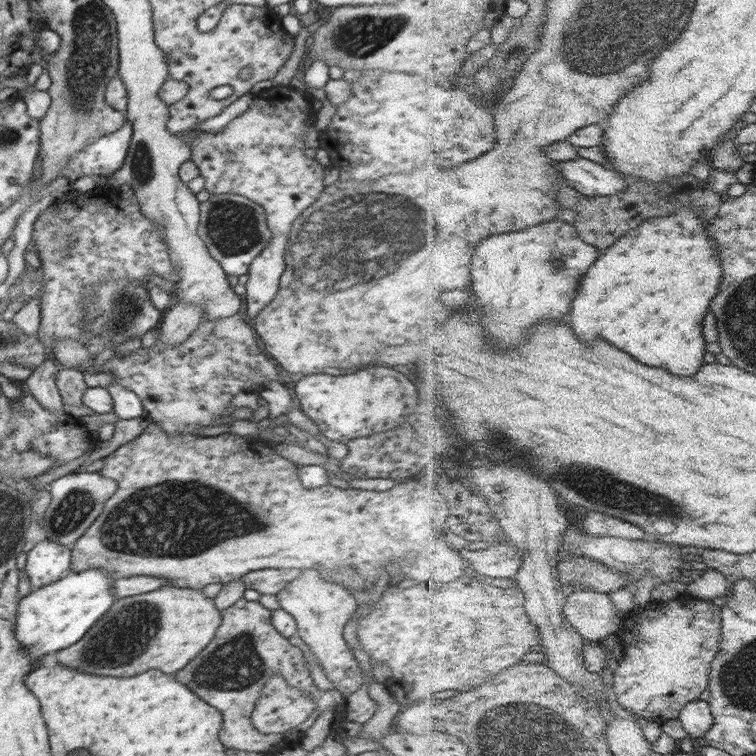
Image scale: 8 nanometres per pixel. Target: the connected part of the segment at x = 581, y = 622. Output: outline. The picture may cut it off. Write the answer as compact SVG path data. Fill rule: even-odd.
M577 590L569 596L565 608L568 622L593 643L601 643L607 636L623 630L625 614L618 618L618 606L609 593L596 590Z

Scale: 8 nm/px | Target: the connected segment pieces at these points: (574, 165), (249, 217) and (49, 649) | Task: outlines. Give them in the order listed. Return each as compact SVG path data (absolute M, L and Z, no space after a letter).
M586 158L563 161L560 169L570 186L589 197L621 193L630 183L613 167Z
M211 194L208 200L199 203L200 223L198 236L208 247L229 276L242 276L249 271L250 263L271 240L272 233L266 224L268 220L264 207L239 194Z
M96 568L80 573L69 572L61 580L33 590L19 600L14 621L14 635L17 641L35 662L39 656L50 656L52 652L72 646L107 614L116 601L112 592L113 582L115 579L106 570Z

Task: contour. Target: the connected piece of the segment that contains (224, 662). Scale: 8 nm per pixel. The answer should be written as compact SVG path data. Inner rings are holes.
M241 599L232 606L225 608L222 613L222 624L216 630L216 636L203 648L196 660L190 662L178 671L178 682L186 684L196 696L206 700L210 706L222 712L224 726L220 730L220 740L226 748L236 748L248 752L266 752L266 733L261 733L253 727L251 714L254 705L261 697L261 690L270 676L280 674L292 687L312 694L314 712L296 728L285 733L278 733L278 740L284 744L294 744L304 736L313 722L330 706L338 707L338 717L334 721L332 733L337 733L337 723L343 720L346 701L336 689L333 691L319 690L312 677L310 669L305 668L303 652L292 645L289 638L280 635L272 623L272 610L266 609L258 601Z

